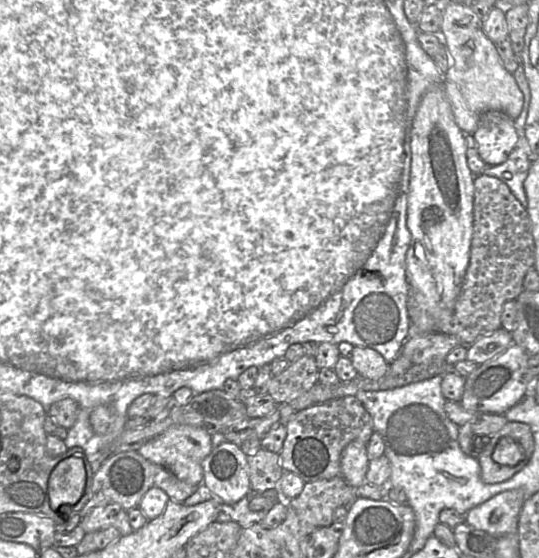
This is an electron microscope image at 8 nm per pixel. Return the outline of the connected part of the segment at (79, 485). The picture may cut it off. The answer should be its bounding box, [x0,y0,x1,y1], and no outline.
[48,457,87,512]

